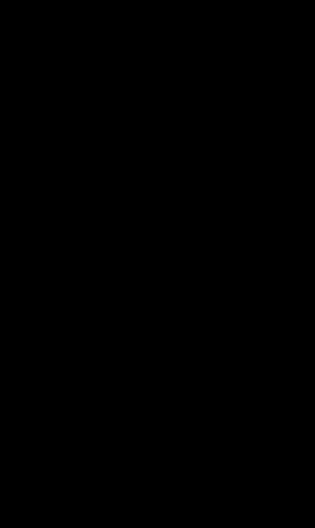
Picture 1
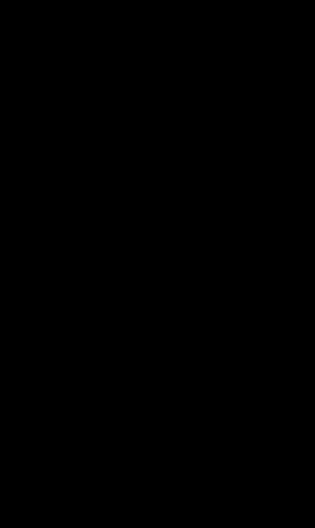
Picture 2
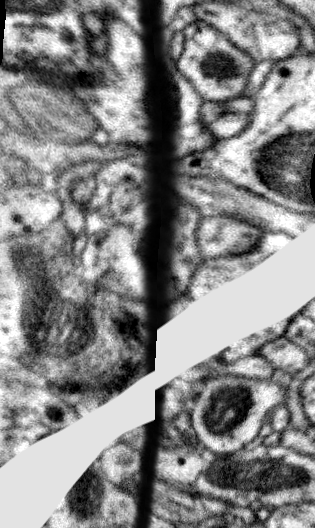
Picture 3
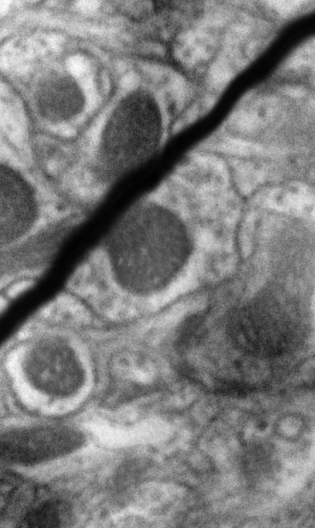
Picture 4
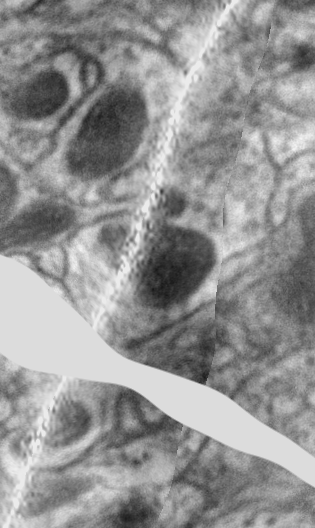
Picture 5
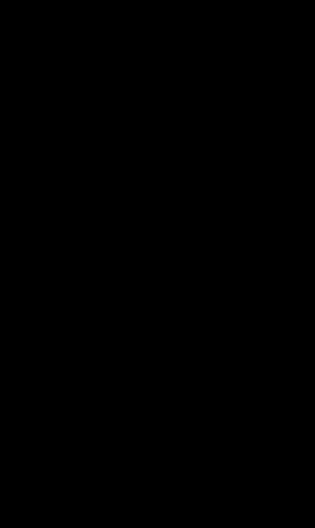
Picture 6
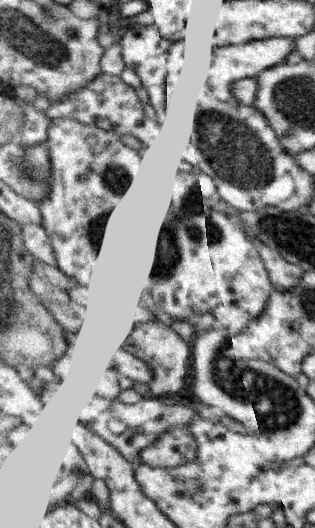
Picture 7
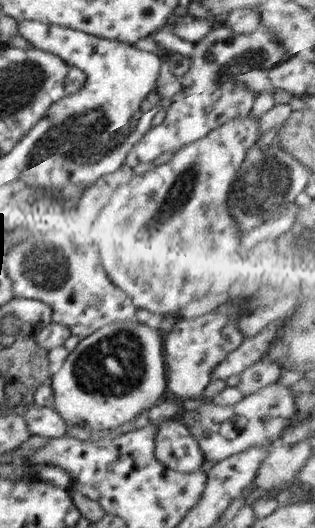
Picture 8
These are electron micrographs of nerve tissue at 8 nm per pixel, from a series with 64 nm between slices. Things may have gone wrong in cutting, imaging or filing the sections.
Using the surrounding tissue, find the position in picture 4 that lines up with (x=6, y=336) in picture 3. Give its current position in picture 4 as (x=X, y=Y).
(x=309, y=336)

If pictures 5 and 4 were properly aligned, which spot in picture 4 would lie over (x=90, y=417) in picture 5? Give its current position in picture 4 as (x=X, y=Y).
(x=85, y=371)

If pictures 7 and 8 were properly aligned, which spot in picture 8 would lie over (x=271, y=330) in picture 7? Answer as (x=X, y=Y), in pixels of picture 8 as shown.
(x=96, y=297)

